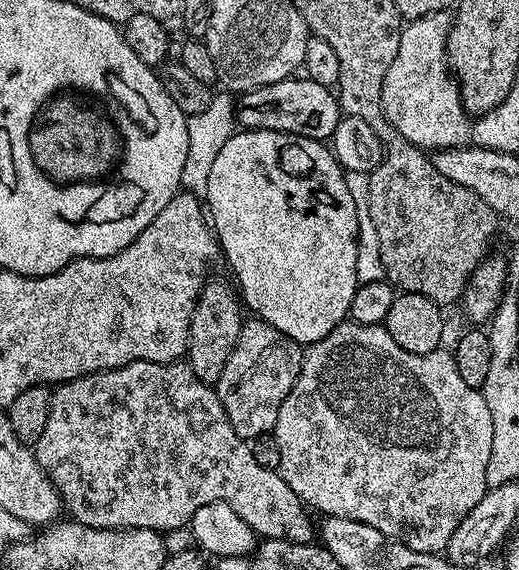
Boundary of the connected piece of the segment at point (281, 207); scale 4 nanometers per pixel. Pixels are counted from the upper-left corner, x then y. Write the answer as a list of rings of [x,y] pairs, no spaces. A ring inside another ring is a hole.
[[[238,130],[229,136],[227,145],[219,149],[219,157],[211,164],[211,174],[207,176],[207,189],[203,196],[204,206],[207,208],[208,218],[214,235],[217,236],[220,254],[229,262],[233,275],[237,278],[236,290],[239,299],[246,308],[249,307],[256,318],[261,319],[267,325],[279,329],[287,337],[291,337],[296,343],[308,345],[327,337],[331,329],[335,329],[340,323],[346,322],[351,309],[351,297],[355,297],[357,288],[357,274],[355,273],[355,257],[357,256],[357,218],[355,217],[355,201],[351,201],[351,192],[347,189],[345,171],[332,150],[324,142],[308,139],[302,135],[288,135],[278,131],[250,131]]]

